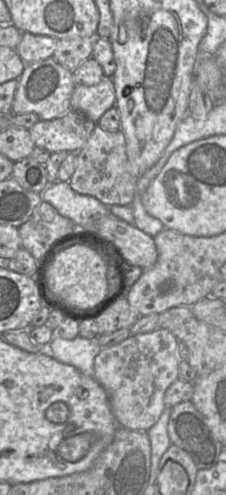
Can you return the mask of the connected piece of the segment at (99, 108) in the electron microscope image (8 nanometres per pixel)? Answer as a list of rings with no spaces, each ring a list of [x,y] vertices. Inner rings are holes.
[[[106,75],[94,86],[77,84],[71,95],[72,110],[84,114],[95,123],[115,104],[116,92],[113,79]]]

